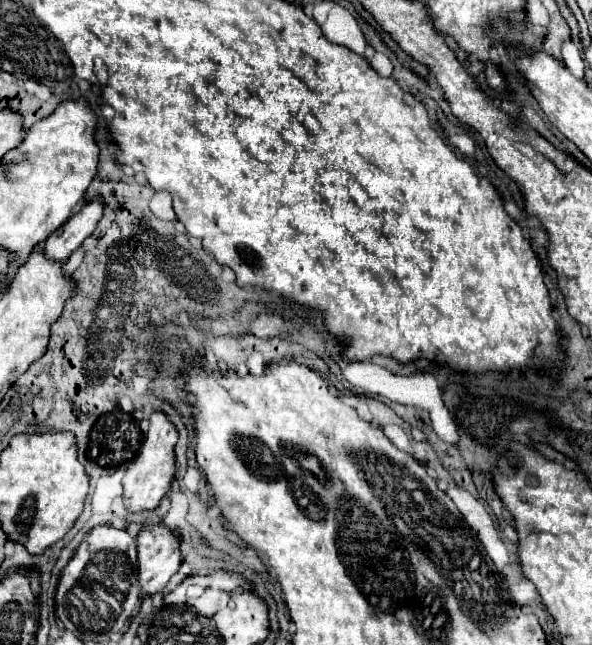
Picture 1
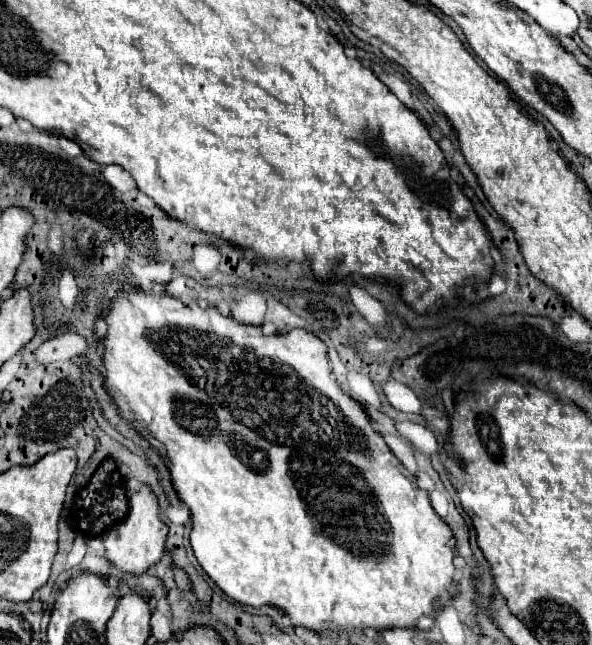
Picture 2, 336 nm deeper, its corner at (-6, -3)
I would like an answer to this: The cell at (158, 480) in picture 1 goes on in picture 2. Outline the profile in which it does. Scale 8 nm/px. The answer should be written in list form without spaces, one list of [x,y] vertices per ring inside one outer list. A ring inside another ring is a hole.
[[[142,486],[136,494],[128,496],[126,518],[116,528],[112,528],[110,538],[104,542],[106,560],[110,562],[110,566],[118,568],[124,574],[140,576],[162,558],[166,534],[168,534],[168,526],[158,518],[158,500],[148,486]]]

